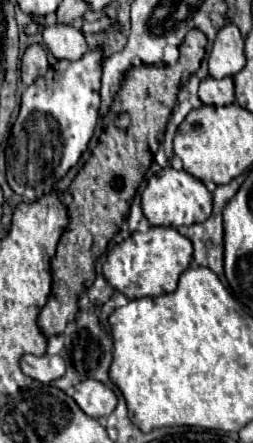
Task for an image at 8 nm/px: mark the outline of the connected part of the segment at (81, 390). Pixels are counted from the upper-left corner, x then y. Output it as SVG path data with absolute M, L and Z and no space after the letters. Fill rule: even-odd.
M85 379L77 383L73 399L83 409L83 413L87 413L93 419L109 417L117 405L117 395L101 381L95 381L95 379Z

